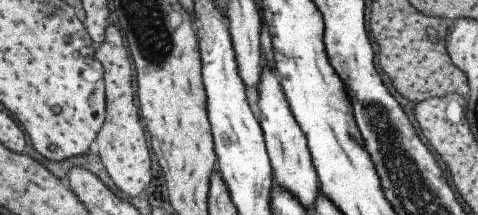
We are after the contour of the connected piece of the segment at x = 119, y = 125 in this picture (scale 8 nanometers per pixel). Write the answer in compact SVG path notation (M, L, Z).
M111 23L104 30L104 41L94 52L95 58L103 67L104 84L104 121L94 138L97 154L110 176L113 184L127 196L137 196L145 190L153 173L149 163L147 140L143 134L143 124L135 102L133 102L133 84L131 84L131 64L123 46L123 38Z

